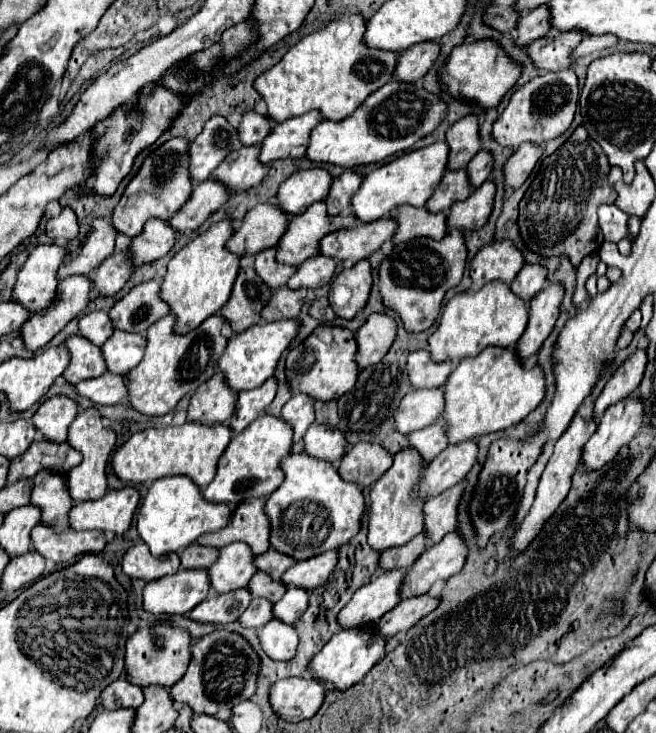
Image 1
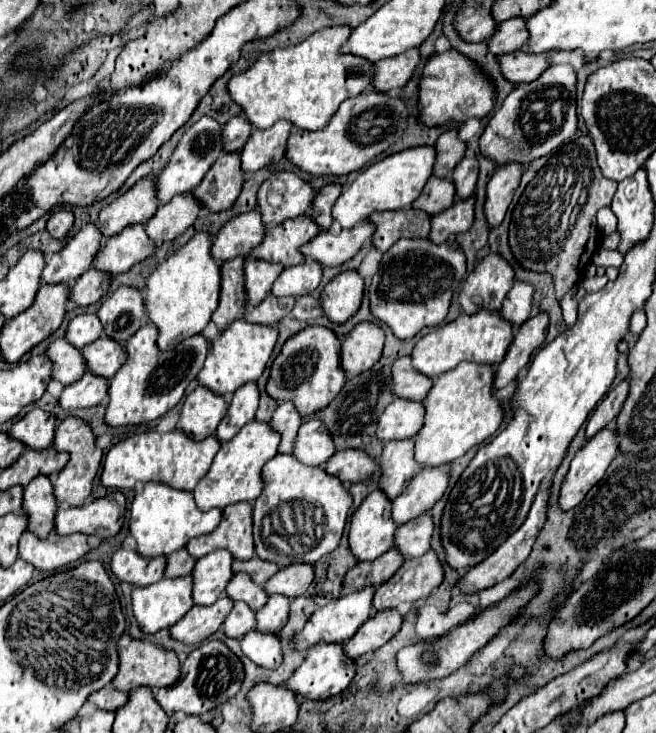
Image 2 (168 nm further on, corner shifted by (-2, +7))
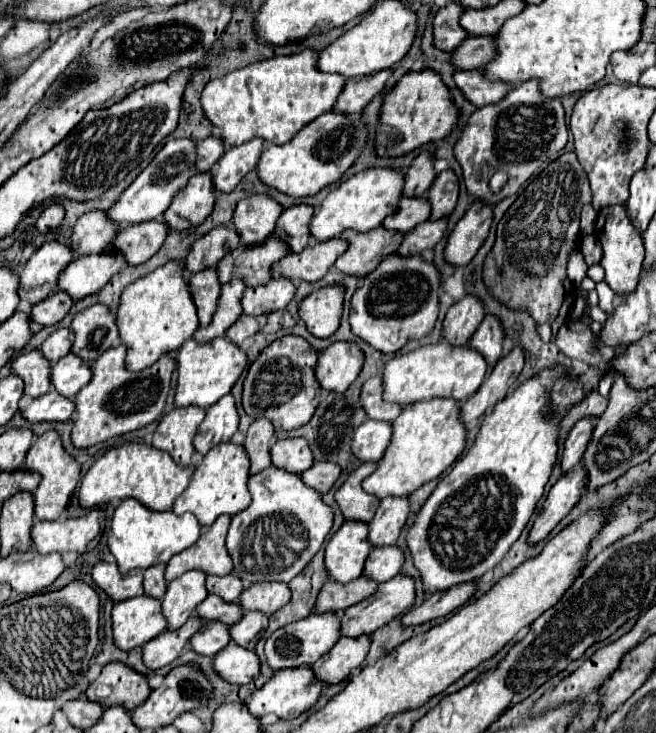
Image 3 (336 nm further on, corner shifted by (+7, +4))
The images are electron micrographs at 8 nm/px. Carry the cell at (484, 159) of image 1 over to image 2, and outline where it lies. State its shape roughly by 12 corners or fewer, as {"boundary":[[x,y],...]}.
{"boundary":[[465,156],[453,172],[459,198],[473,194],[479,160]]}

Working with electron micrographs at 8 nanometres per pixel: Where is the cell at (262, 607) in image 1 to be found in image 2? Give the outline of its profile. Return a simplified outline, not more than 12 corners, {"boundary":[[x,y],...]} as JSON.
{"boundary":[[235,602],[223,630],[241,638],[255,628],[255,612]]}

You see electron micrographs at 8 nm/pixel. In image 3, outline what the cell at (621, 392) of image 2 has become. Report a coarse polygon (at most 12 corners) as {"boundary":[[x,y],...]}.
{"boundary":[[580,419],[564,441],[560,469],[574,469],[590,441],[594,419]]}

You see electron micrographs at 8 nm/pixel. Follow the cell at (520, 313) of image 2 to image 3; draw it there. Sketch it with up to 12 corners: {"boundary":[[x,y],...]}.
{"boundary":[[488,315],[468,347],[486,359],[488,371],[500,359],[502,325]]}

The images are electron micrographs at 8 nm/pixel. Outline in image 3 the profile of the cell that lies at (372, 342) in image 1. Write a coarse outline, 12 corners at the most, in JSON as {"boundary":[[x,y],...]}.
{"boundary":[[336,341],[318,355],[316,381],[342,393],[358,377],[364,355]]}

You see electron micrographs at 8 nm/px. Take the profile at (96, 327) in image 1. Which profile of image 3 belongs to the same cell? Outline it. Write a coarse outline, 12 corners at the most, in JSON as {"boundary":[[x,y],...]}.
{"boundary":[[54,331],[38,351],[56,363],[70,353],[74,333]]}

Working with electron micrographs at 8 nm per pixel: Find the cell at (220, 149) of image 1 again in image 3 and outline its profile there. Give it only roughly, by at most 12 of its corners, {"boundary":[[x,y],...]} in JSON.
{"boundary":[[170,139],[106,211],[154,221],[196,173],[190,139]]}

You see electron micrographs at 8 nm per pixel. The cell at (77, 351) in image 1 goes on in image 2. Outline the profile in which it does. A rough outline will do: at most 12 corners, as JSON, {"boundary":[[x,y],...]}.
{"boundary":[[53,340],[47,356],[53,378],[65,386],[87,372],[81,350]]}

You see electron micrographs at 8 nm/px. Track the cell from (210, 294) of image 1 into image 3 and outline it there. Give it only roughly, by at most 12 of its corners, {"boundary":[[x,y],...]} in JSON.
{"boundary":[[170,261],[122,291],[126,369],[178,351],[198,315]]}

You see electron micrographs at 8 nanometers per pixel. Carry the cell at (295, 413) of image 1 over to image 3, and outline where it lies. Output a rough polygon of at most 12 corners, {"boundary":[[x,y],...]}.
{"boundary":[[256,419],[244,439],[250,475],[270,467],[274,427]]}

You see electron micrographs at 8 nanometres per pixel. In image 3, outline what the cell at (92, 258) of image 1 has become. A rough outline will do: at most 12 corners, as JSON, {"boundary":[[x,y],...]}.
{"boundary":[[44,243],[20,271],[18,297],[32,305],[56,289],[74,253]]}

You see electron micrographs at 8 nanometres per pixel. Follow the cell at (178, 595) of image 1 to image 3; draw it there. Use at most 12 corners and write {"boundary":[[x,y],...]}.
{"boundary":[[140,595],[112,609],[114,645],[142,647],[162,631],[158,599]]}

